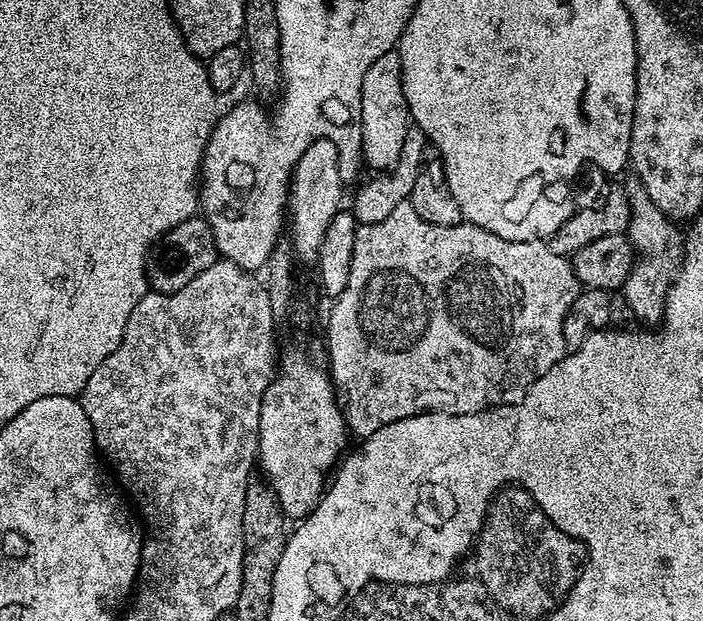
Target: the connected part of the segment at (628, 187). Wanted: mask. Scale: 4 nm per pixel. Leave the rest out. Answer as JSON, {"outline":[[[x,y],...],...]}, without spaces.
{"outline":[[[640,179],[630,180],[629,184],[623,185],[632,214],[626,235],[628,241],[632,243],[636,257],[624,283],[622,295],[628,303],[629,310],[644,323],[641,325],[656,326],[663,321],[668,292],[672,289],[677,272],[680,271],[685,237],[676,229],[679,227],[674,221],[666,214],[662,214],[662,210],[658,210],[658,206],[650,200],[650,194],[646,192]]]}

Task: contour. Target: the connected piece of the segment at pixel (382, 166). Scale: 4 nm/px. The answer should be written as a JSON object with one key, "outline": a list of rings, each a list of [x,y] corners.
{"outline":[[[399,51],[379,53],[371,61],[366,70],[366,78],[362,78],[362,134],[363,163],[373,168],[373,173],[383,174],[398,162],[398,154],[402,154],[402,142],[406,142],[406,134],[410,127],[406,94],[402,94],[402,70],[400,69]]]}

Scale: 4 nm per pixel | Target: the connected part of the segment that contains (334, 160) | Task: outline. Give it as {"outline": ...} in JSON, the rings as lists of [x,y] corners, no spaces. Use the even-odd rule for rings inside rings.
{"outline":[[[315,140],[302,154],[292,172],[290,185],[290,232],[294,251],[301,261],[319,261],[322,238],[326,238],[326,226],[342,211],[346,183],[339,176],[338,148],[333,140]]]}

